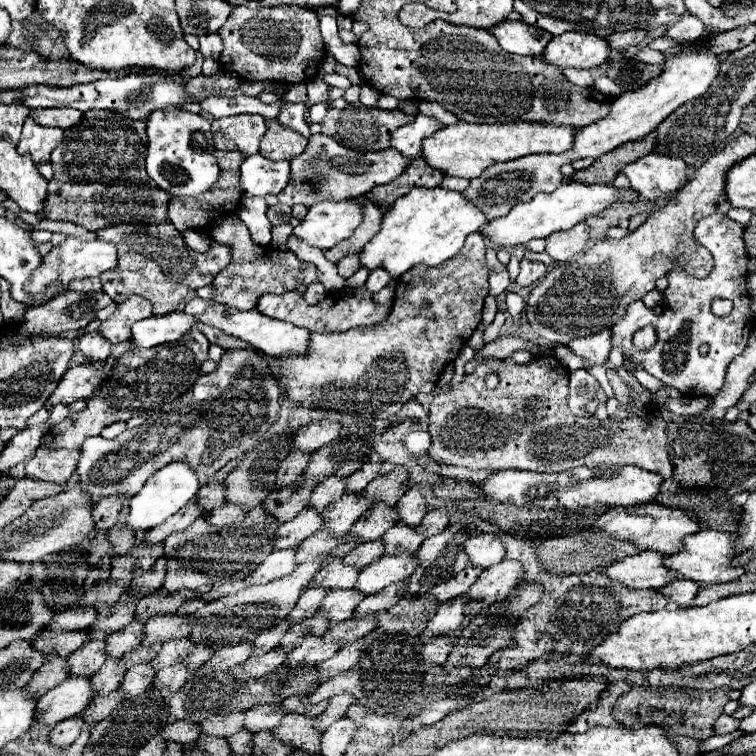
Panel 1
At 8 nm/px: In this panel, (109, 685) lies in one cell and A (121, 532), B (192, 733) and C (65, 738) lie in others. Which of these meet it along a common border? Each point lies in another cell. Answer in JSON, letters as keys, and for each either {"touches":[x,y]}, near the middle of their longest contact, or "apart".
{"A":"apart","B":"apart","C":"apart"}

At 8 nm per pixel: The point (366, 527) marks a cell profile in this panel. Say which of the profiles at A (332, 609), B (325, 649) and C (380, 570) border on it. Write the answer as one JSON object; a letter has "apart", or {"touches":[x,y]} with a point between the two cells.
{"A":"apart","B":"apart","C":"apart"}

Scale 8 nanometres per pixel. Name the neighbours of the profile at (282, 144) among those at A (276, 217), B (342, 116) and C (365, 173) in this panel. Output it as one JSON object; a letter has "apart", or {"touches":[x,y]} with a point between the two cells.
{"A":"apart","B":"apart","C":{"touches":[302,152]}}

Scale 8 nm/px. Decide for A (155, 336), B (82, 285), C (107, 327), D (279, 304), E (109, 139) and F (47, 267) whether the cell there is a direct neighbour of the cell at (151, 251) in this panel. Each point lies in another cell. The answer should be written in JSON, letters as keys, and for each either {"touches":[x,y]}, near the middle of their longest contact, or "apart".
{"A":{"touches":[164,314]},"B":{"touches":[100,282]},"C":{"touches":[143,298]},"D":"apart","E":{"touches":[131,223]},"F":{"touches":[117,253]}}

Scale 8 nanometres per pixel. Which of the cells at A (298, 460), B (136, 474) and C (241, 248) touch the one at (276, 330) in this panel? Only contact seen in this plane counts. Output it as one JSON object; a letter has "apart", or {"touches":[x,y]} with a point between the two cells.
{"A":"apart","B":{"touches":[261,352]},"C":{"touches":[232,307]}}

